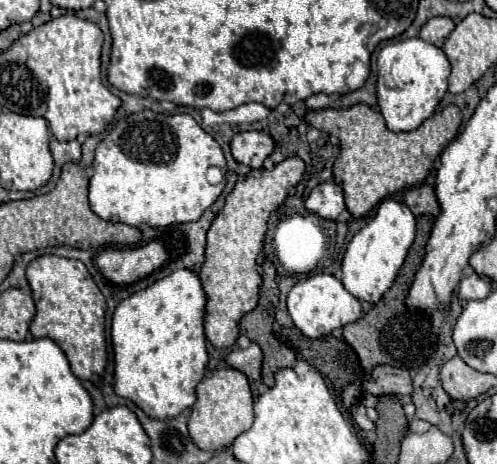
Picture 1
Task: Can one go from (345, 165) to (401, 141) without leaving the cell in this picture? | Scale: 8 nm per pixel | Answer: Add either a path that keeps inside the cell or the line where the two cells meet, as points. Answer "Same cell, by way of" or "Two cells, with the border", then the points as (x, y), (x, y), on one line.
Same cell, by way of (343, 163), (349, 154), (357, 154)

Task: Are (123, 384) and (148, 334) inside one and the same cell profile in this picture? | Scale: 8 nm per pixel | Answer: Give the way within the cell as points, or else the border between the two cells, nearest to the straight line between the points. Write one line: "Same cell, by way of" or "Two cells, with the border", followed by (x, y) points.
Same cell, by way of (125, 370)

